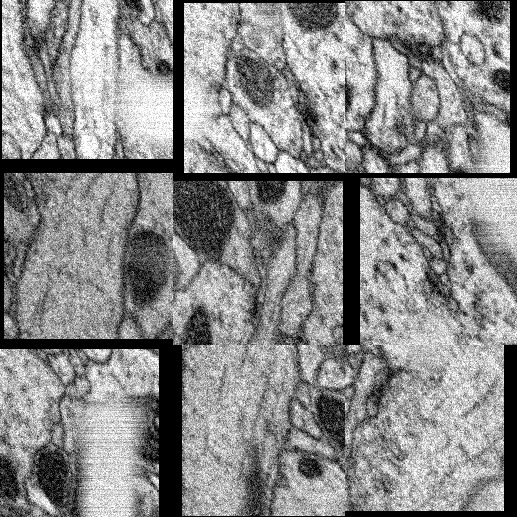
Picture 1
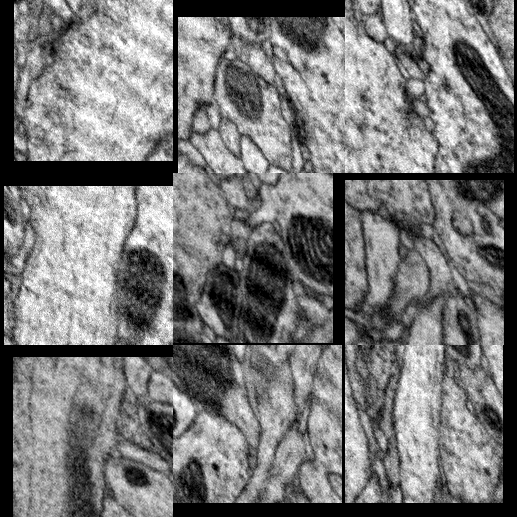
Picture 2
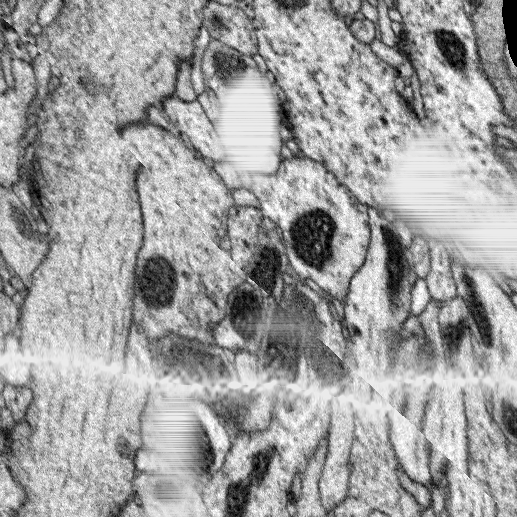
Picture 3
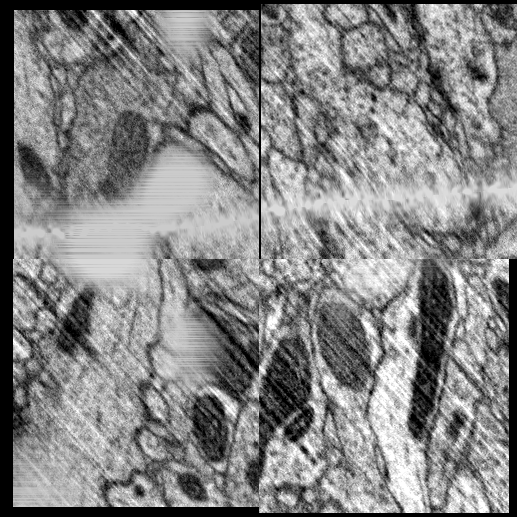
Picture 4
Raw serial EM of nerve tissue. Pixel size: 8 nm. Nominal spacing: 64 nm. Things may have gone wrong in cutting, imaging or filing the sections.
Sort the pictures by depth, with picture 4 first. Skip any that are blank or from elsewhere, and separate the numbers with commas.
4, 3, 1, 2

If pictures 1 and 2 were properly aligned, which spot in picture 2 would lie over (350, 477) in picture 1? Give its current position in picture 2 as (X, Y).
(32, 127)

